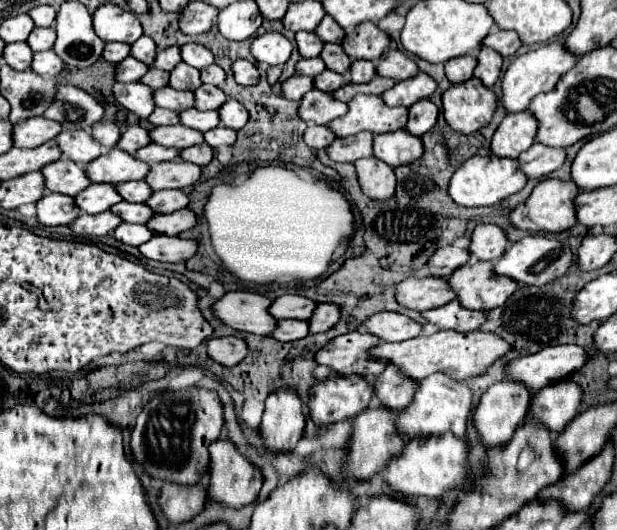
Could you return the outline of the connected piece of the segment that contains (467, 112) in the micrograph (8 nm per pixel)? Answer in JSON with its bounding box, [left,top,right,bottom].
[443,77,497,133]

